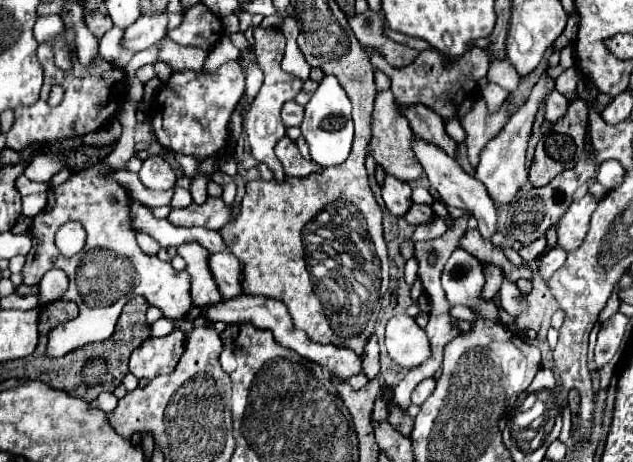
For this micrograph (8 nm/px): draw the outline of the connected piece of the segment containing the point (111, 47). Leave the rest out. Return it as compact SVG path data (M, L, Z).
M113 27L99 40L98 50L99 55L105 57L109 63L125 69L125 65L131 61L133 53L121 45L121 37L123 37L123 29Z

